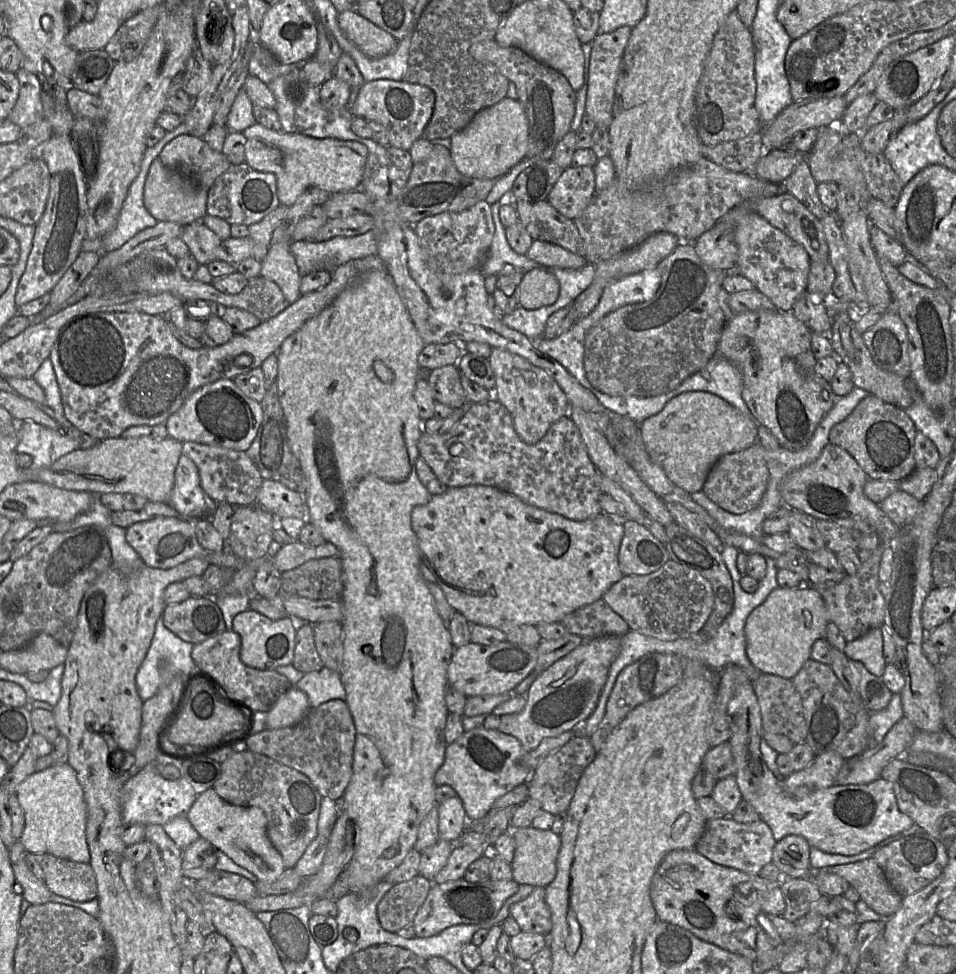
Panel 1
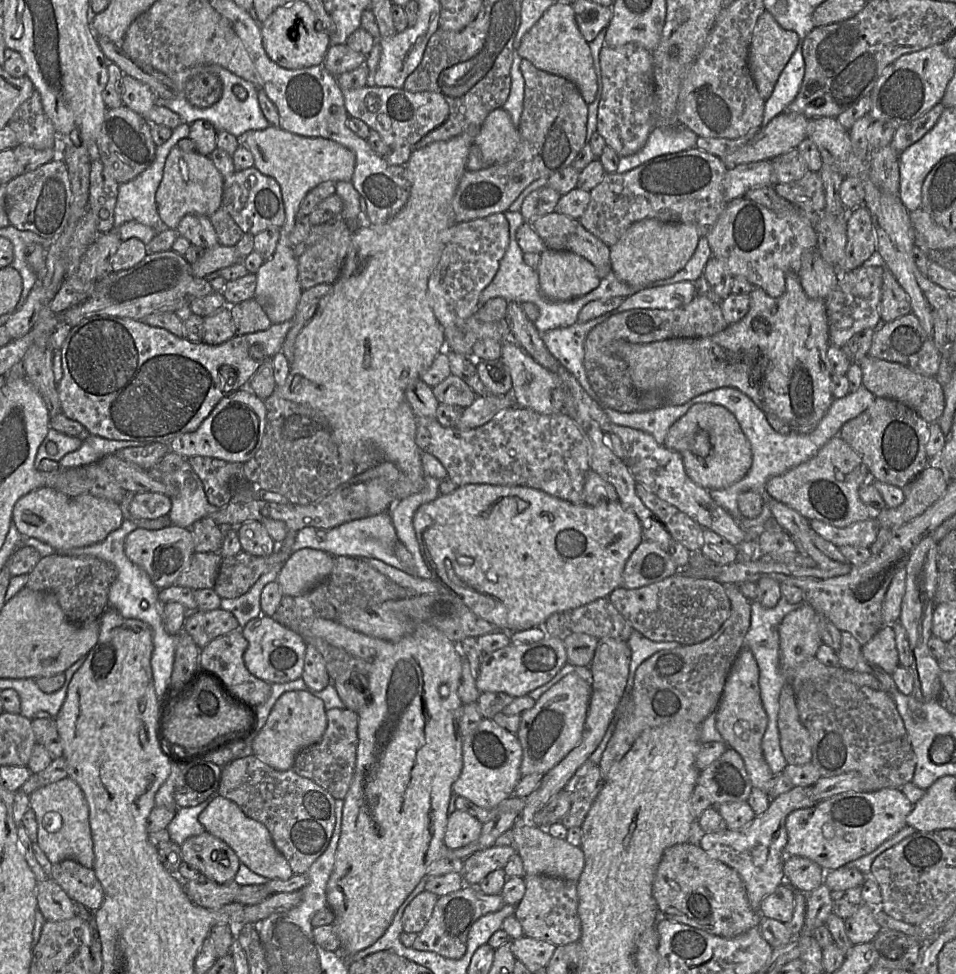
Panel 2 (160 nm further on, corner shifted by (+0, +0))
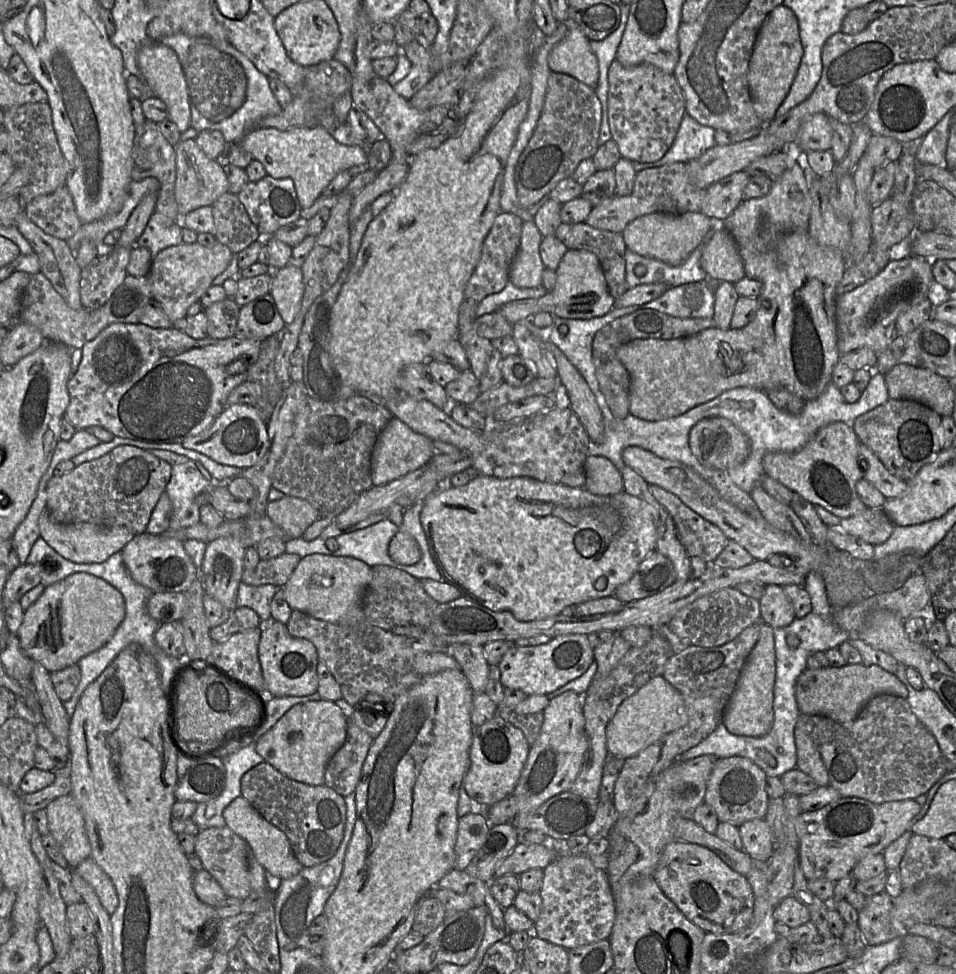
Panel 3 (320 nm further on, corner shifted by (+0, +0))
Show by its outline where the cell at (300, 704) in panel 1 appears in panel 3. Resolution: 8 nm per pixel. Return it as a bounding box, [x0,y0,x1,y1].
[255,700,348,785]

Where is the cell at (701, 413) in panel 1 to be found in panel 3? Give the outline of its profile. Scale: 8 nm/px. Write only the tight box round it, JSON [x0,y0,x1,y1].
[688,417,750,470]

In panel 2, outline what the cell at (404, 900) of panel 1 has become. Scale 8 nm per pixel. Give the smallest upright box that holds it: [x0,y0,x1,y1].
[401,890,438,934]

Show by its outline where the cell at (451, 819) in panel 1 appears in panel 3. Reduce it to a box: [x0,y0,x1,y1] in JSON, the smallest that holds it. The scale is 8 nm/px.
[455,810,491,870]

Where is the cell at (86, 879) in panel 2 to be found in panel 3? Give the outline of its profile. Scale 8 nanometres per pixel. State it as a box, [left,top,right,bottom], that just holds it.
[73,858,119,915]

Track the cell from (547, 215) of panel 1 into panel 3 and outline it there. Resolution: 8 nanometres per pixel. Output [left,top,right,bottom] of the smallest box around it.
[555,222,629,299]

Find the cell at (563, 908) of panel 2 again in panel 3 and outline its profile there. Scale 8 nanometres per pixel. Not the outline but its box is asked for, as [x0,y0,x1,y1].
[532,854,616,950]

